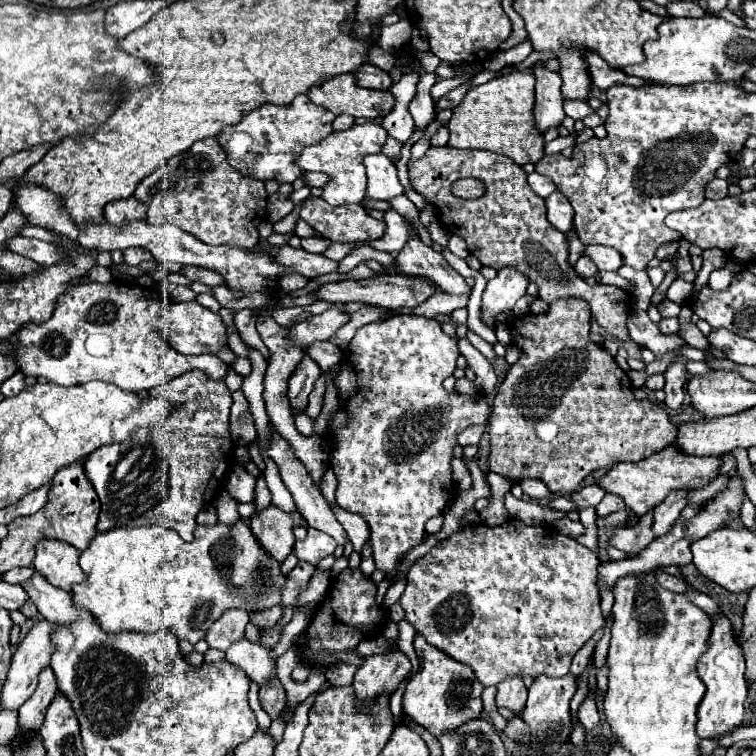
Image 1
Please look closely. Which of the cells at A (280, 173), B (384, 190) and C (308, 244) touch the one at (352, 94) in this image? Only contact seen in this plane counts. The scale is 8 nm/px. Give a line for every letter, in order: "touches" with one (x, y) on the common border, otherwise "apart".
A: touches (320, 105)
B: apart
C: apart

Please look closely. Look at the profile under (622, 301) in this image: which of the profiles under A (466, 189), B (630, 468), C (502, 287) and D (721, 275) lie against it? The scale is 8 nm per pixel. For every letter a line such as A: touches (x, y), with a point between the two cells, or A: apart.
A: touches (468, 198)
B: apart
C: touches (518, 270)
D: apart

